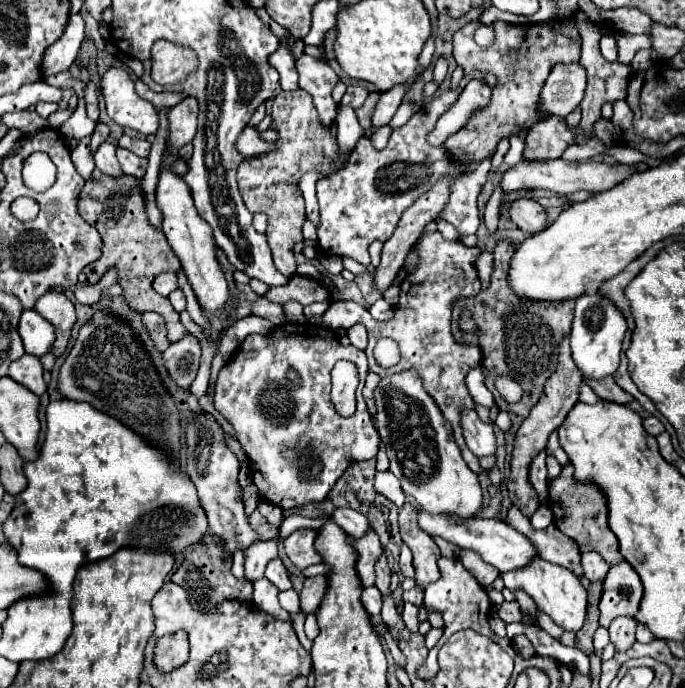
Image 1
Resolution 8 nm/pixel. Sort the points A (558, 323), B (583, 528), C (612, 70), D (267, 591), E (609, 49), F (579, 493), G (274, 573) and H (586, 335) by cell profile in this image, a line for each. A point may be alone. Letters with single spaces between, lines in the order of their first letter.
A
B F
C
D
E
G
H

